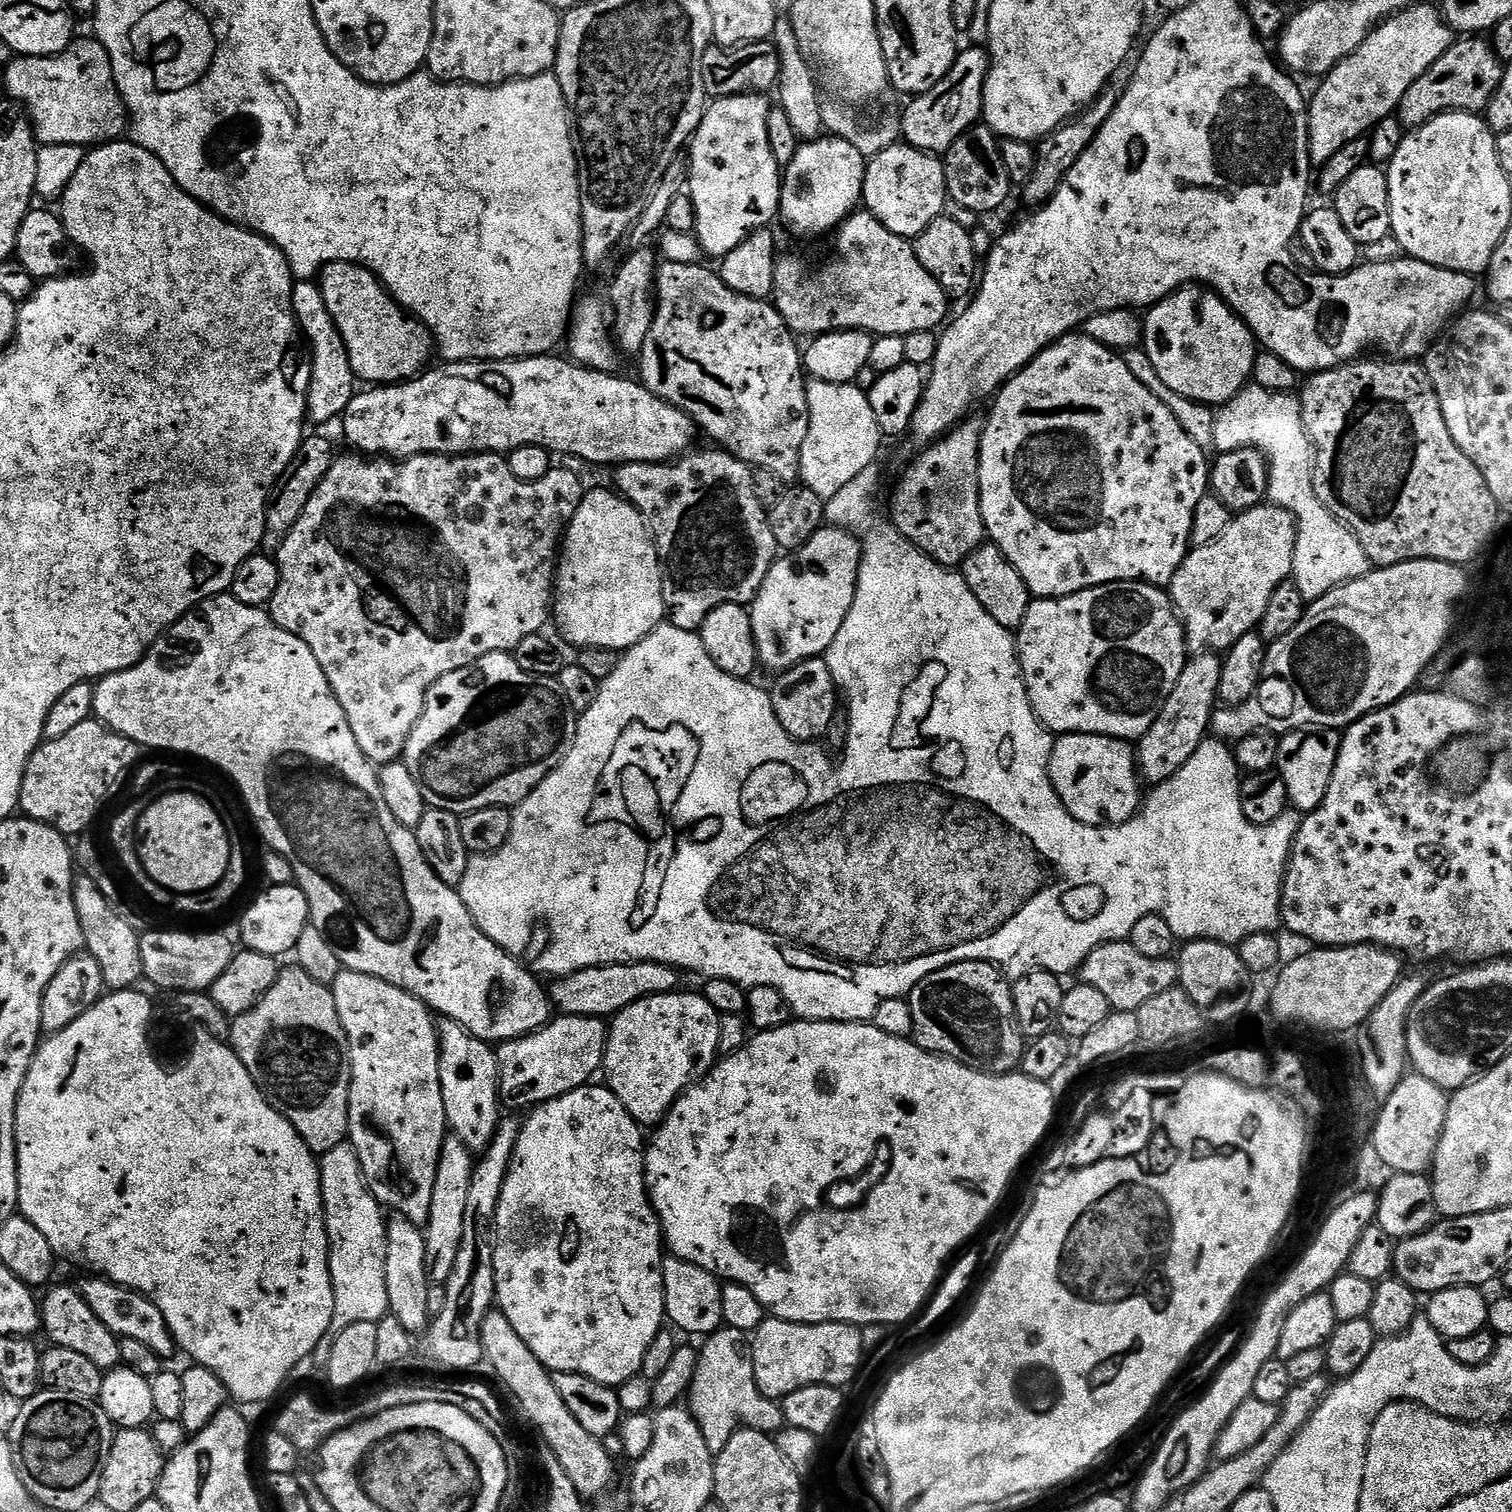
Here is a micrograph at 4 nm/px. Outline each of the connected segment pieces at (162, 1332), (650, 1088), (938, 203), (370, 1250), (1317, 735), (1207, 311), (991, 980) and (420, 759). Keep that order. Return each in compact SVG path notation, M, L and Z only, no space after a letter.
M88 1278L84 1285L79 1285L78 1291L84 1297L85 1302L98 1314L102 1326L106 1326L117 1336L135 1338L145 1346L154 1350L154 1354L160 1356L161 1361L168 1362L172 1355L177 1355L176 1339L172 1336L172 1331L166 1326L166 1318L162 1318L162 1310L154 1306L141 1292L135 1292L129 1288L124 1288L120 1284L115 1284L113 1280L107 1278Z
M677 990L661 996L642 998L626 1010L617 1012L608 1024L608 1041L604 1051L603 1075L608 1075L606 1087L626 1106L629 1114L641 1126L659 1126L676 1099L684 1095L693 1084L704 1079L718 1063L718 1030L720 1013L706 1002L703 994Z
M897 142L867 161L864 169L863 207L871 212L874 218L878 218L878 222L882 222L882 226L886 226L886 230L890 230L894 234L905 238L920 236L922 230L926 230L926 226L930 226L930 222L943 216L944 204L948 200L944 165L935 155L919 152L917 148L912 148L909 144Z
M341 1146L319 1157L320 1185L324 1203L324 1225L328 1235L328 1265L334 1290L334 1318L326 1330L324 1344L338 1342L342 1330L358 1322L377 1324L389 1315L386 1294L386 1238L388 1225L371 1192L351 1146Z
M1312 728L1298 732L1285 732L1279 737L1278 762L1275 771L1280 773L1282 782L1286 782L1289 805L1297 813L1307 814L1313 812L1326 798L1326 790L1330 790L1330 778L1334 774L1336 759L1340 753L1341 733L1335 728Z
M1185 286L1170 292L1165 300L1151 305L1142 320L1142 349L1149 356L1162 382L1181 395L1207 406L1223 406L1252 379L1258 345L1256 337L1219 294L1207 286Z
M984 960L947 964L942 970L922 978L922 982L912 988L906 999L914 1014L912 1036L922 1050L932 1052L935 1056L944 1056L948 1060L956 1061L957 1065L991 1076L1007 1076L1021 1067L1026 1037L1020 1028L1020 1020L1016 1017L1012 984L995 964L987 964Z
M495 652L478 658L470 666L462 666L462 670L454 670L450 674L438 678L438 682L434 682L434 686L430 686L422 706L422 718L418 718L414 730L410 730L410 738L404 747L402 762L410 770L410 774L414 774L414 782L418 782L418 790L422 790L422 798L428 808L450 810L457 814L473 812L474 810L486 810L487 808L512 810L515 809L517 804L521 804L564 760L564 756L568 753L568 748L572 744L573 731L574 713L560 692L559 683L546 676L526 674L526 670L522 670L522 666L518 666L512 652Z

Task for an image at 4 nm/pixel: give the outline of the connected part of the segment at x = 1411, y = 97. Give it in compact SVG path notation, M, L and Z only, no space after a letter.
M1460 38L1450 50L1406 90L1398 109L1398 119L1405 129L1420 128L1441 112L1483 113L1504 77L1505 65L1496 57L1491 43L1484 38Z

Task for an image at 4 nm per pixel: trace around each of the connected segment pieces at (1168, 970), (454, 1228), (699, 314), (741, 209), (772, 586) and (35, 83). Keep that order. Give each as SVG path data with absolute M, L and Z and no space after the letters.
M1116 940L1112 944L1098 946L1088 955L1078 969L1079 983L1094 986L1094 990L1106 997L1114 1012L1137 1012L1143 1004L1157 994L1177 987L1180 982L1180 966L1172 958L1145 958L1134 950L1131 942Z
M449 1135L438 1158L438 1174L434 1178L434 1194L430 1198L430 1218L423 1229L426 1242L426 1274L433 1284L447 1284L450 1270L454 1270L454 1262L458 1259L466 1226L466 1201L470 1195L473 1167L474 1154L457 1136Z
M703 263L699 264L665 264L659 265L656 273L656 290L654 299L656 301L656 317L652 323L650 334L646 338L646 346L642 346L638 363L640 363L639 379L645 388L649 388L659 400L665 400L678 410L685 412L689 418L696 423L697 429L704 432L712 440L717 440L719 447L728 452L746 465L756 470L763 470L774 474L779 480L783 480L785 485L792 486L800 480L800 447L806 440L806 430L808 429L808 403L806 402L806 373L802 363L802 348L797 337L788 328L787 322L778 314L775 303L768 300L755 300L749 296L738 294L730 290L720 281L719 275L708 268L704 268Z
M745 94L743 96L721 96L713 99L711 103L705 107L704 117L696 132L690 141L690 152L692 148L692 156L687 157L688 161L688 186L687 195L692 195L692 212L696 215L696 228L694 227L694 235L696 241L700 243L700 251L705 257L716 256L722 258L726 254L730 254L730 250L734 250L734 246L742 246L742 242L751 232L755 232L758 228L769 227L780 215L780 177L782 175L782 166L774 158L774 150L770 150L770 134L766 134L766 118L768 117L768 109L770 107L769 97L764 94Z
M825 526L814 534L814 538L810 538L810 542L806 542L806 546L797 552L781 555L774 561L750 605L756 658L761 669L769 668L772 674L779 674L798 666L798 662L823 657L828 651L842 622L846 622L846 614L850 614L850 606L856 597L860 549L860 541L852 533Z
M95 38L89 40L73 39L72 44L57 56L16 56L9 59L8 67L3 69L4 88L11 99L21 105L32 121L36 139L45 144L82 144L99 146L116 142L120 136L129 131L128 107L120 97L114 82L114 70L110 62L110 54Z

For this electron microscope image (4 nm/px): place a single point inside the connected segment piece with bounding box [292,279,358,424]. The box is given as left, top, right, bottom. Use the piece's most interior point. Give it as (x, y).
(334, 384)

